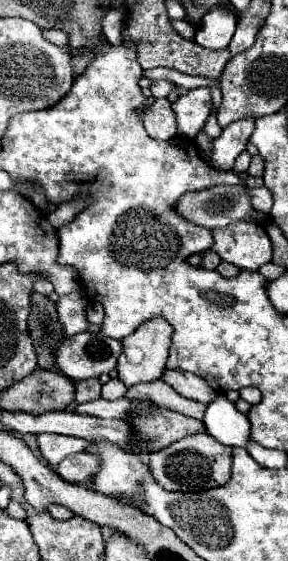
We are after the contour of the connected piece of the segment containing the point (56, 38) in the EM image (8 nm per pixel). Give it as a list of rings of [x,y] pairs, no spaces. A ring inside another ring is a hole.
[[[42,30],[42,36],[44,36],[44,40],[50,40],[52,44],[58,44],[58,46],[66,46],[68,44],[68,36],[66,36],[66,32],[62,32],[62,30]]]

